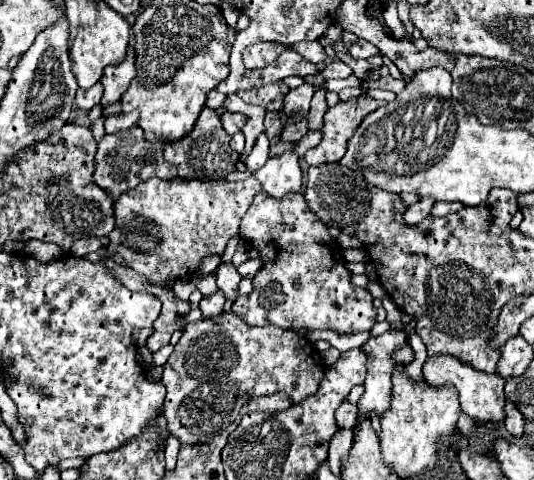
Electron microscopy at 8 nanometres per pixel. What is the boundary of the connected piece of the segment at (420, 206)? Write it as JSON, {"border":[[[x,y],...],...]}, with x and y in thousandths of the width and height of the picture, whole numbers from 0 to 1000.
{"border":[[[790,413],[790,417],[783,417],[775,429],[768,429],[768,433],[757,442],[757,463],[760,463],[760,471],[772,471],[772,467],[790,463],[790,458],[805,446],[809,425],[813,425],[813,413]]]}

